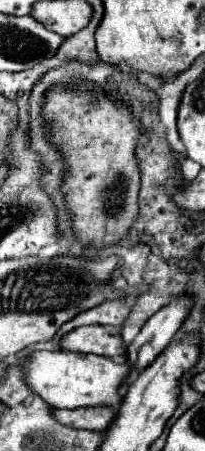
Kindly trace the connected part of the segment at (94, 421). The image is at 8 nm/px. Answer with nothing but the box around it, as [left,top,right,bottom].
[53,406,117,430]

